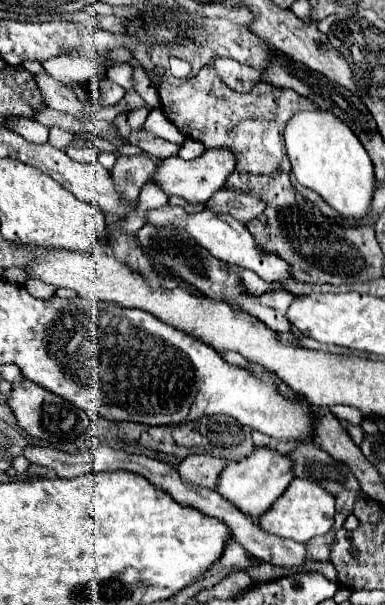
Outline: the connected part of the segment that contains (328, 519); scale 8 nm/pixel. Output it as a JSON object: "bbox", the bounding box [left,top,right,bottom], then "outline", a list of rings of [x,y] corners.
{"bbox":[258,478,334,542],"outline":[[[294,478],[290,482],[290,486],[286,488],[286,492],[274,502],[274,508],[270,508],[270,512],[266,512],[266,516],[262,516],[262,520],[258,520],[258,524],[262,526],[262,530],[282,536],[282,538],[292,538],[298,542],[308,542],[314,536],[322,536],[326,534],[332,524],[334,524],[334,496],[322,488],[320,482],[316,480],[302,480],[302,478]]]}

